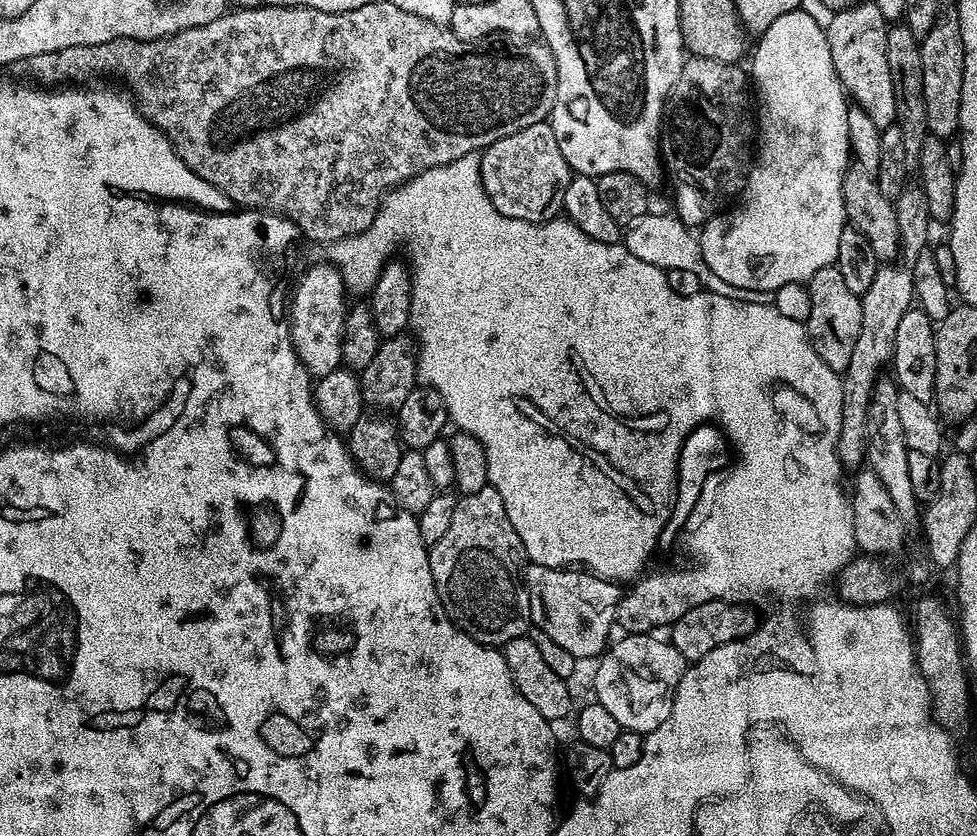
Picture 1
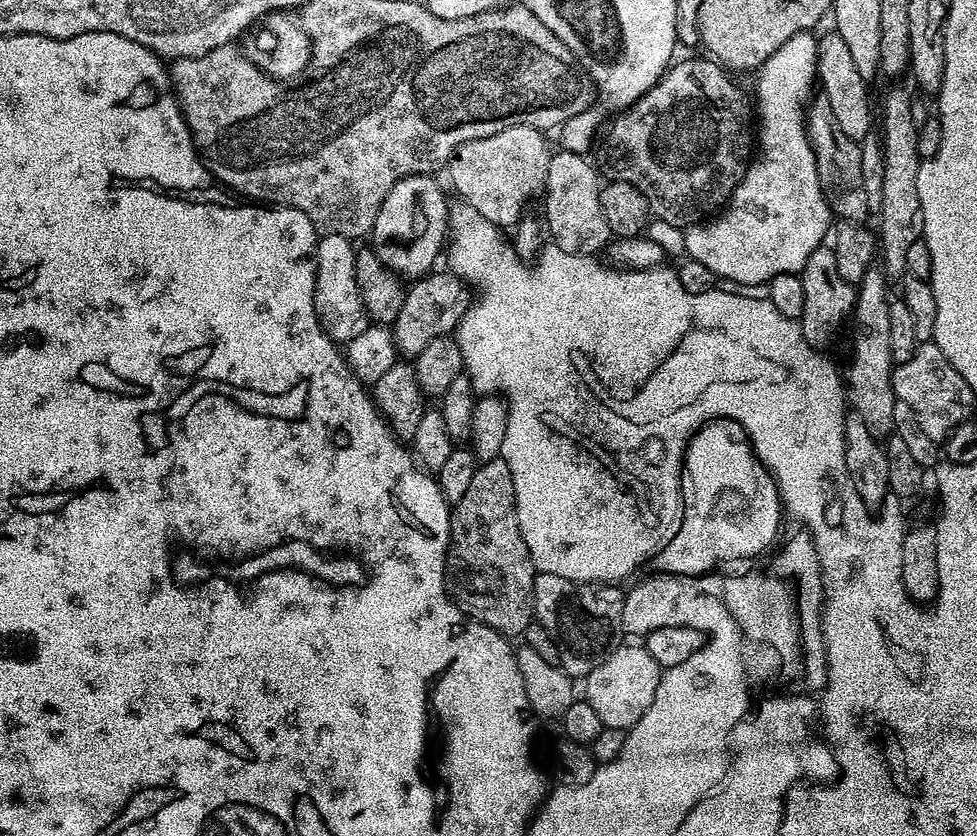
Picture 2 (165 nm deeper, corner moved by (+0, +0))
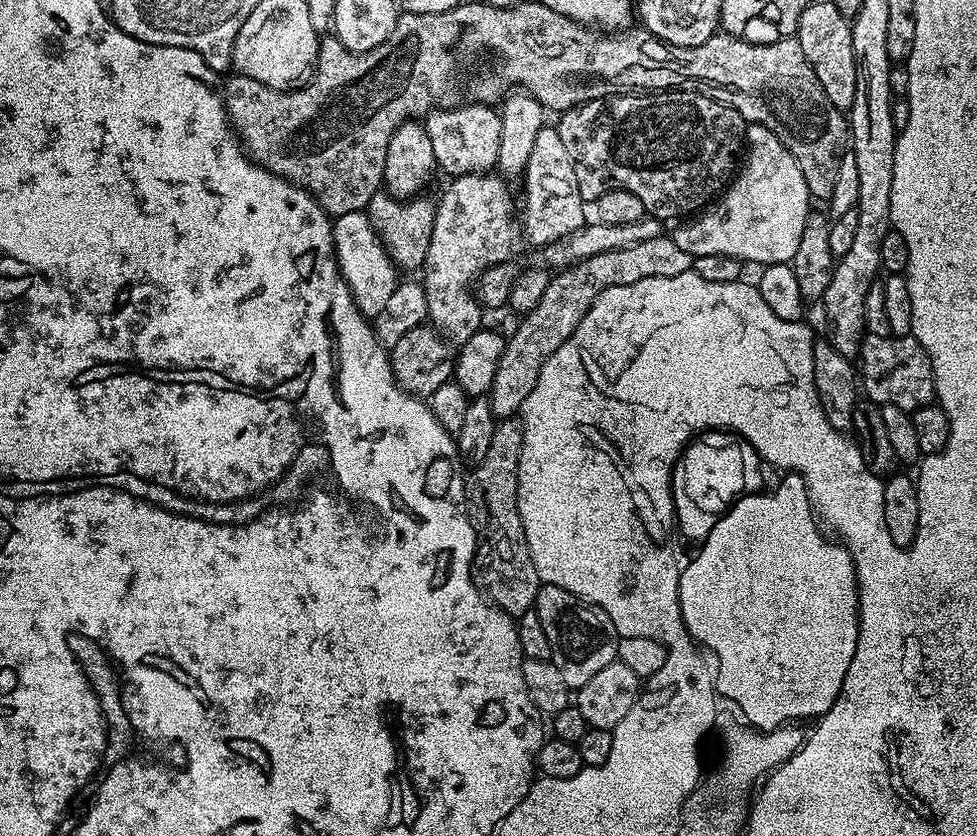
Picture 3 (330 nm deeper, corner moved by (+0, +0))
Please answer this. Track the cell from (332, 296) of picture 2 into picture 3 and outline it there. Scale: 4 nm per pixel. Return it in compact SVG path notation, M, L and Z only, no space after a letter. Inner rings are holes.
M367 211L335 217L332 220L332 237L340 273L358 310L369 322L375 321L376 316L382 314L388 299L394 295L398 283L398 269L395 262L384 248L384 243L376 237Z

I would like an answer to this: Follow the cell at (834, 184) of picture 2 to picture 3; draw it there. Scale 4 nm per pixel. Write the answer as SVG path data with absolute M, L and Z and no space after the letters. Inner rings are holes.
M460 2L456 8L440 14L416 14L401 11L389 37L381 45L375 46L372 50L366 50L365 53L351 52L334 35L328 34L328 37L325 35L319 41L319 56L316 60L315 71L312 73L312 79L301 88L280 91L268 88L262 82L254 81L250 77L239 74L229 75L227 77L229 80L225 84L223 81L222 84L224 108L228 111L228 122L232 125L232 131L236 133L238 143L247 152L249 160L271 172L273 176L280 176L291 184L305 188L332 218L351 212L365 211L370 198L374 198L374 194L381 191L384 163L386 162L386 146L390 146L390 138L394 134L394 130L398 130L400 124L413 118L427 117L429 112L445 106L459 106L465 102L495 105L505 99L506 93L513 86L531 94L546 110L552 111L553 108L553 113L556 114L567 112L568 109L577 108L578 105L591 100L607 100L609 96L663 94L667 91L696 92L699 96L730 105L734 110L738 110L740 117L748 124L761 124L770 129L784 143L786 150L790 150L790 154L794 154L794 162L798 162L798 170L802 170L802 178L806 178L809 197L816 199L817 196L820 200L828 200L835 194L836 179L840 176L840 155L843 152L845 155L846 145L850 140L850 124L845 113L837 110L834 102L830 102L830 98L826 98L826 90L822 90L822 82L818 82L810 62L806 62L806 54L802 54L802 46L796 41L795 35L775 38L776 40L770 41L769 44L751 44L748 38L717 34L706 42L702 42L702 46L674 46L666 43L665 40L656 39L647 31L644 31L645 33L632 31L616 30L609 34L607 31L579 24L577 20L566 18L566 14L558 14L558 10L550 10L550 6L542 6L539 2L532 2L532 4L521 2L513 8L486 6L482 2L476 2L476 4Z

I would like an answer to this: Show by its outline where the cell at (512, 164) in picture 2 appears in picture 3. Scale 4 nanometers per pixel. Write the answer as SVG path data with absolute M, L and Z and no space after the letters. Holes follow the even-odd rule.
M465 102L459 106L445 106L428 113L423 126L434 146L437 169L449 172L449 177L484 174L497 167L500 159L502 124L499 111L486 104Z

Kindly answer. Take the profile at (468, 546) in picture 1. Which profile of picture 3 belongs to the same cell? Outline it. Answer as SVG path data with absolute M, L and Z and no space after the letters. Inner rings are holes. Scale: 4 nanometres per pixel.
M516 418L497 423L486 458L466 476L466 503L472 529L476 532L476 553L472 556L472 581L485 600L513 618L533 611L541 582L530 558L522 518L518 514L518 466L522 458L524 428Z

